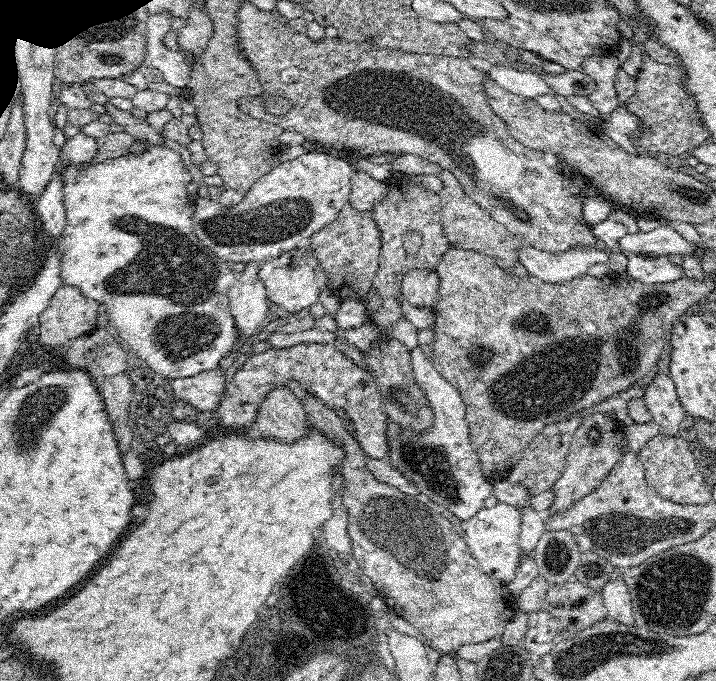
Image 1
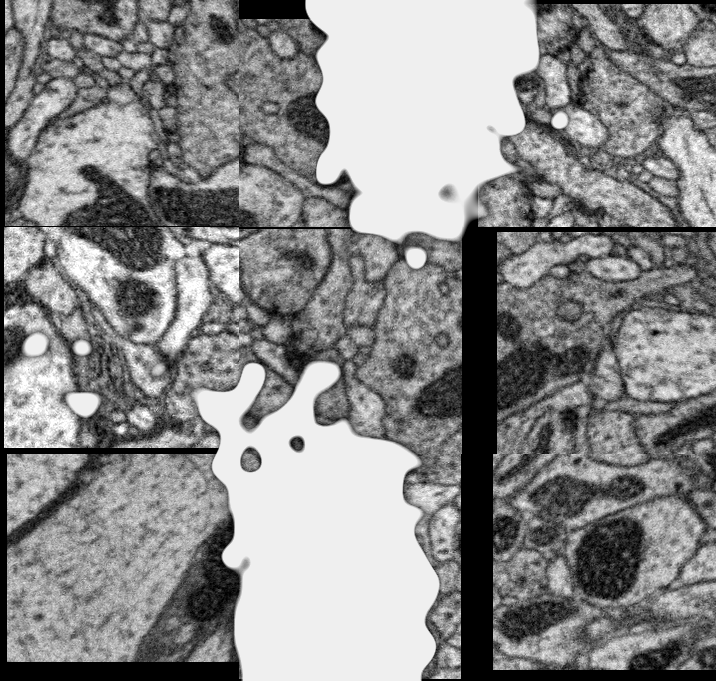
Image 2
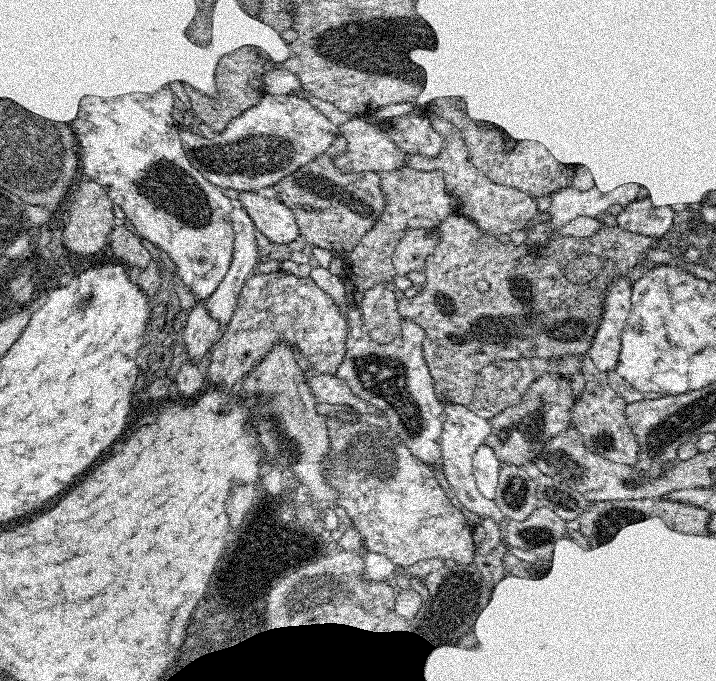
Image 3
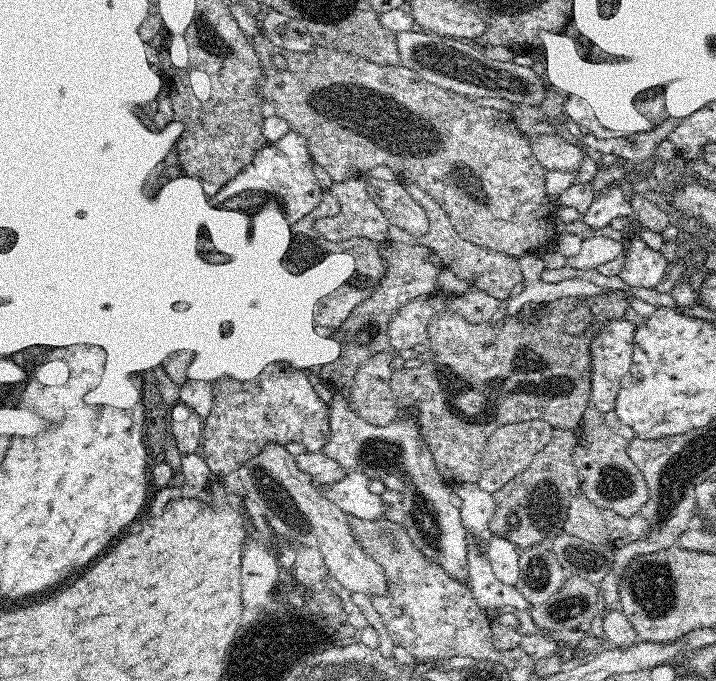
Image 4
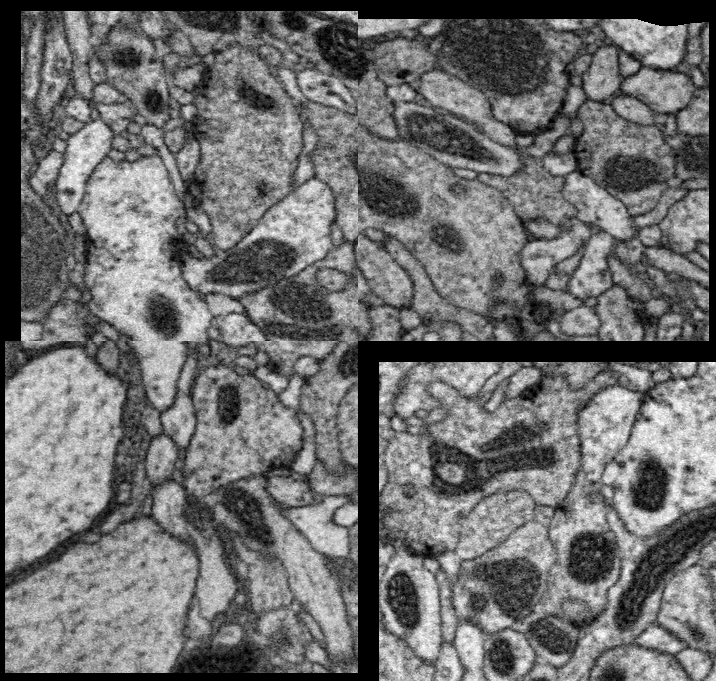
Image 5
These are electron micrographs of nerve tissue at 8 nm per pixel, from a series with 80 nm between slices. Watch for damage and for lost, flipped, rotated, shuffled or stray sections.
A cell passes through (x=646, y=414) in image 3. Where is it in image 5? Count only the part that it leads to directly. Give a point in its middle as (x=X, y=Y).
(x=649, y=565)

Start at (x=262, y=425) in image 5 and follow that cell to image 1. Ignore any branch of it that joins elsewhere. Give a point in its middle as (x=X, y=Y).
(x=334, y=378)

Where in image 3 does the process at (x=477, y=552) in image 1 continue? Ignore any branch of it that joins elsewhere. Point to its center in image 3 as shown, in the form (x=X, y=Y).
(x=463, y=433)

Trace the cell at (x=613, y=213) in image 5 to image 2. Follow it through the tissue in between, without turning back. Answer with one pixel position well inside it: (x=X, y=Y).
(x=582, y=127)

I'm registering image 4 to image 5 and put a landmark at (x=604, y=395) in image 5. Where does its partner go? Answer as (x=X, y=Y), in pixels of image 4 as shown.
(x=603, y=323)

